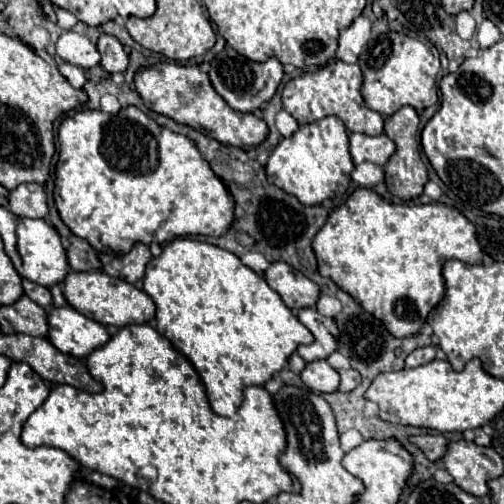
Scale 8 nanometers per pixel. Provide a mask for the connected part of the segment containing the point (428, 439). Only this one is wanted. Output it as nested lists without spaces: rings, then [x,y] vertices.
[[[417,435],[409,441],[417,445],[429,461],[439,461],[439,455],[443,455],[443,447],[447,447],[447,439],[443,435]]]

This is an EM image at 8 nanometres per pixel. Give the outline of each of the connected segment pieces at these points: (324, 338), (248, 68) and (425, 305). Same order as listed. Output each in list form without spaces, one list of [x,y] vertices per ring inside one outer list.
[[[315,307],[301,309],[297,313],[297,319],[313,333],[313,343],[309,345],[299,345],[297,353],[309,363],[317,359],[327,359],[335,349],[337,349],[337,337],[339,329],[335,327],[335,321],[331,317],[323,317],[317,313]]]
[[[225,45],[225,49],[211,61],[211,69],[209,69],[209,79],[215,91],[229,103],[231,109],[241,111],[241,113],[261,109],[275,95],[281,83],[281,77],[283,77],[283,65],[275,57],[271,57],[265,63],[255,63],[239,55],[229,45]]]
[[[357,187],[345,203],[341,203],[313,237],[319,273],[331,277],[345,293],[349,293],[367,313],[377,317],[395,337],[411,337],[427,321],[429,311],[443,299],[445,281],[441,267],[449,259],[465,263],[481,263],[483,251],[475,237],[475,227],[457,209],[443,203],[389,203],[371,189]]]

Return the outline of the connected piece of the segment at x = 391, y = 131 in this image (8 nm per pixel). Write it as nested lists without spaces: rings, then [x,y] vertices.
[[[401,107],[397,113],[385,119],[385,135],[395,141],[397,151],[391,155],[387,165],[383,167],[385,171],[385,185],[387,191],[397,195],[403,201],[411,201],[423,193],[423,185],[427,183],[427,169],[419,157],[417,151],[417,127],[419,127],[419,117],[413,107]]]

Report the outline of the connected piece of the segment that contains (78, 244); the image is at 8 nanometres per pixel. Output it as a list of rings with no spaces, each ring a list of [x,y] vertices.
[[[71,235],[69,241],[71,241],[71,245],[67,247],[67,263],[69,263],[71,271],[89,271],[89,267],[99,269],[97,253],[89,247],[89,243],[85,239]]]

